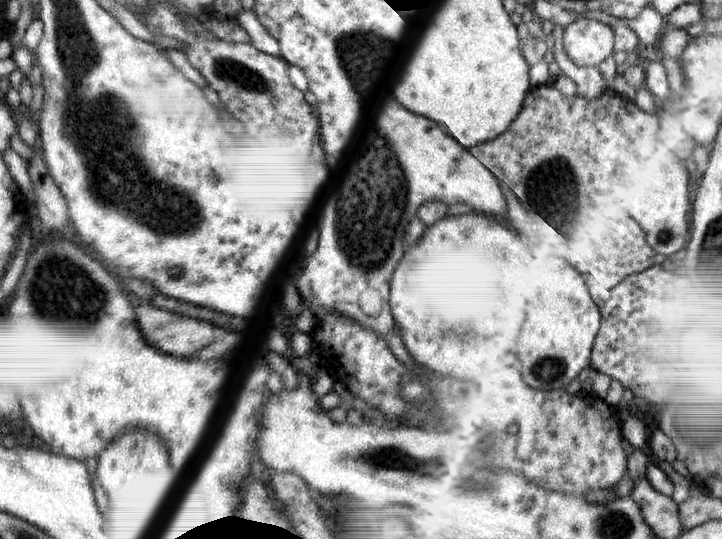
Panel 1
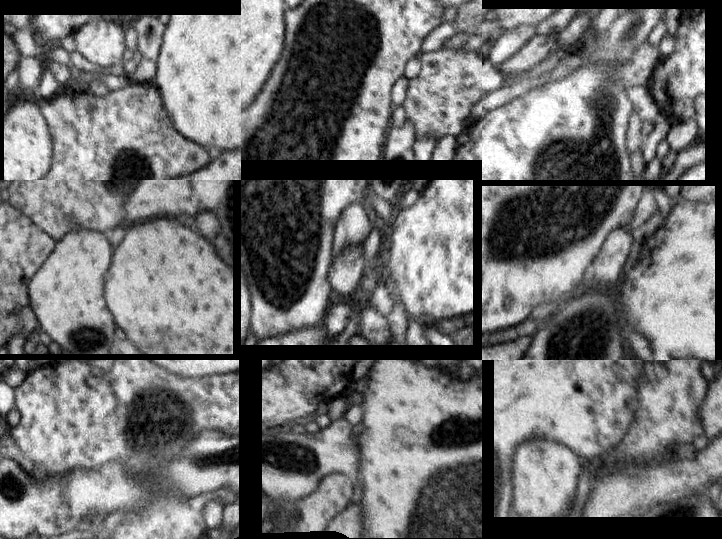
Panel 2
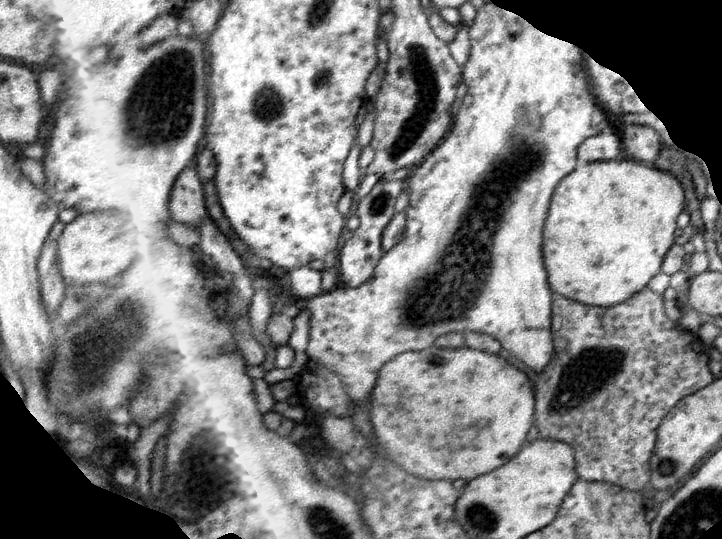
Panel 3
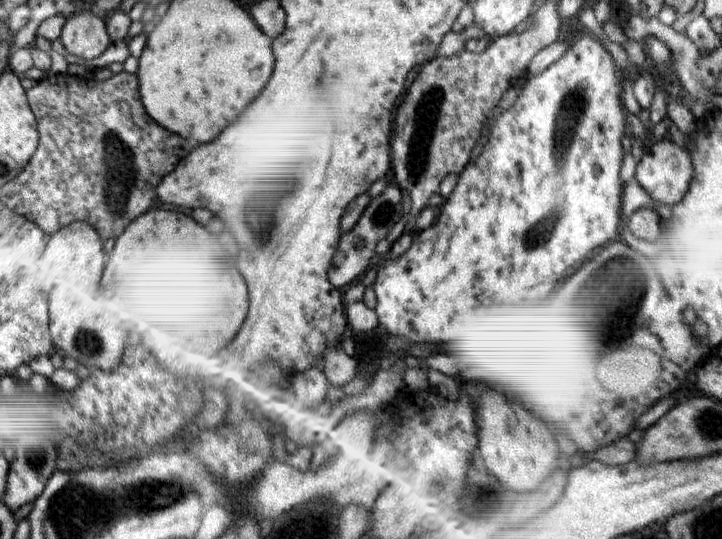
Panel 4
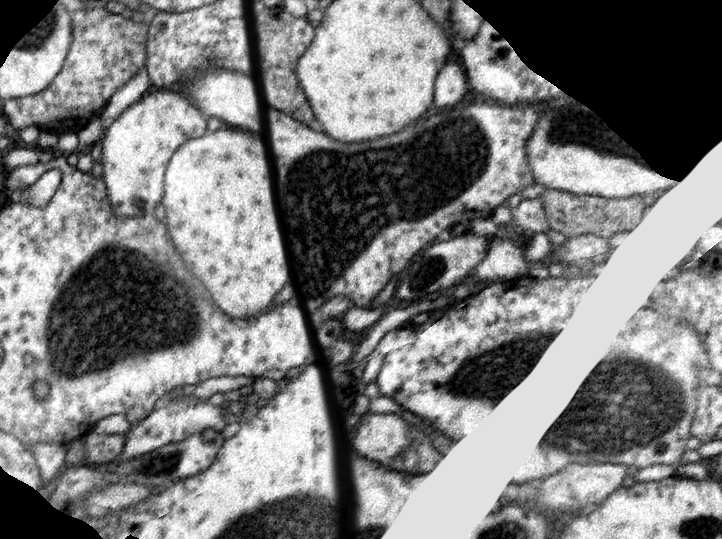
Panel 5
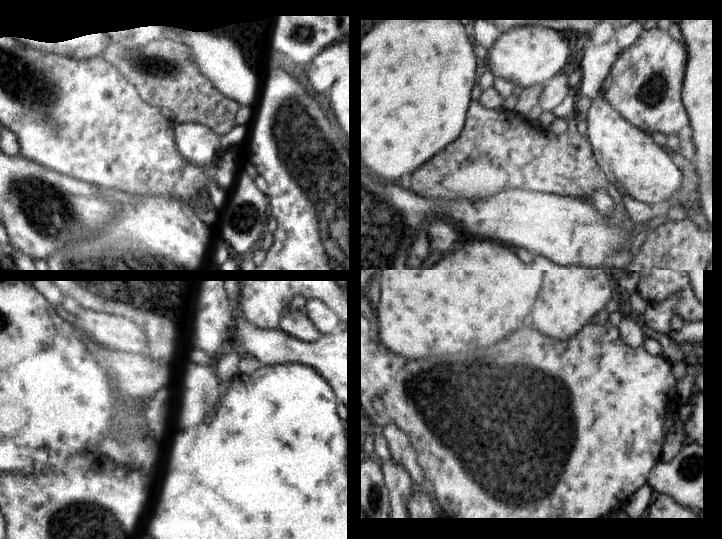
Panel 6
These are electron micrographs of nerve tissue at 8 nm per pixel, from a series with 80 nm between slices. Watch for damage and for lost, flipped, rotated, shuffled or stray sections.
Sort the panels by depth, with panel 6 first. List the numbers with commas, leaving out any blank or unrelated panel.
6, 5, 2, 1, 3, 4

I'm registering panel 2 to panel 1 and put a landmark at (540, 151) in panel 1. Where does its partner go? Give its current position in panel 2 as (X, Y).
(141, 146)

